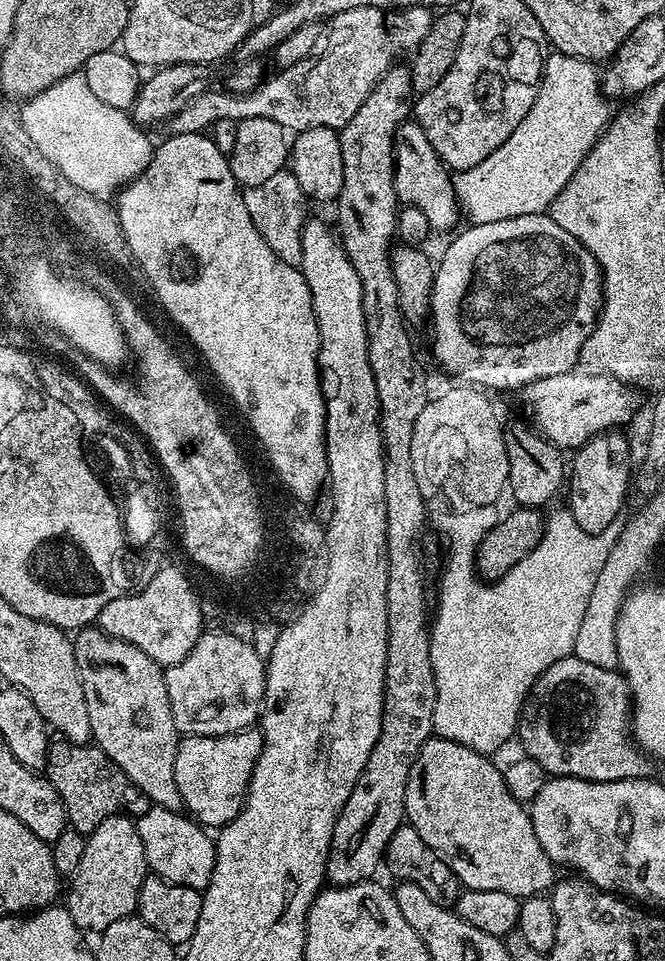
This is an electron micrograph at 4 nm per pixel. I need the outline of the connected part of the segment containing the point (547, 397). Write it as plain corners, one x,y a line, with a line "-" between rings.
573,370
566,374
554,374
550,378
530,382
522,390
524,412
529,416
527,419
530,421
531,427
561,450
578,449
587,440
598,434
623,429
625,427
623,424
631,422
632,415
635,414
636,407
640,404
636,395
638,395
638,392
633,385
624,384
621,380
614,379
613,376
587,370

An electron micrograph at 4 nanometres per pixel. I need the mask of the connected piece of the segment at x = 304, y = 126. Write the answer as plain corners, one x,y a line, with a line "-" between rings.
358,6
358,10
346,10
338,12
321,27
318,34
318,42
314,42
314,50
302,58
302,62
294,62
294,66
281,69
265,79
259,87
252,92
235,94
227,90
215,92
209,90
200,96
195,96
190,103
182,106
167,121
166,128
171,135
194,134
195,132
207,133
212,125
231,120
239,122
246,118
270,118
270,122
278,122
289,133
305,132
311,128
344,128
358,114
358,106
366,102
370,90
393,67
395,56
403,52
415,53
421,42
428,37
434,23
434,16
427,8
401,8
386,14
385,9
371,8
370,6

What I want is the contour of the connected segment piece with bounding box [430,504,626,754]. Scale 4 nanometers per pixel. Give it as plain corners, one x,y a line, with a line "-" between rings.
496,504
478,506
476,509
462,510
445,515
445,520
441,522
440,528
448,535
448,561
444,564
444,569
440,572
440,601
434,604
434,619
430,624
430,658
432,659
432,669
434,670
434,682
436,683
436,697
434,698
434,714
432,715
432,731
439,739
458,742
475,752
493,754
508,739
515,737
518,732
520,722
520,711
524,709
524,702
528,698
528,693
532,691
534,682
545,672
554,662
572,655
574,638
578,638
578,626
582,626
582,618
586,614
586,606
590,602
590,593
594,590
594,582
598,582
598,574
602,570
602,562
606,562
607,555
610,554
611,547
618,542
619,535
622,534
625,525
623,515
614,518
606,530
598,534
590,534
574,522
572,513
567,510
561,512
547,513
544,525
544,537
534,550
518,566
514,566
500,580
485,582
476,571
476,551
480,549
480,543
486,533
502,519
502,512
499,512

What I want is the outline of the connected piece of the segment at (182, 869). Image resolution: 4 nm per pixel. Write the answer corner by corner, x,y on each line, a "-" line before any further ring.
149,806
146,814
135,817
135,822
138,838
142,838
142,850
146,850
151,875
160,876
178,886
207,888
216,865
216,841
191,815

